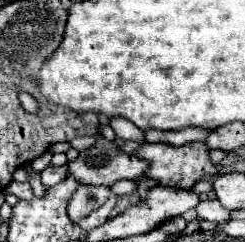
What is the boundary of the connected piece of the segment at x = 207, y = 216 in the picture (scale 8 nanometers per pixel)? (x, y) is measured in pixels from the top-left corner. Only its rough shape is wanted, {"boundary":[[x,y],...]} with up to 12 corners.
{"boundary":[[201,197],[197,215],[205,221],[225,221],[217,199]]}

